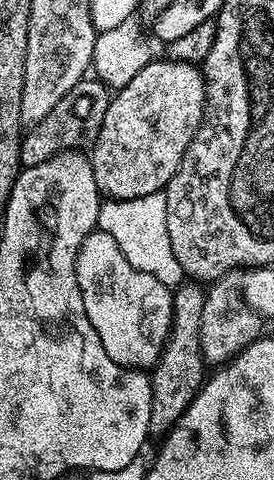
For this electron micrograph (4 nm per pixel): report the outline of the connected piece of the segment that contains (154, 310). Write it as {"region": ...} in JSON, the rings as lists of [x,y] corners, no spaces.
{"region":[[[98,228],[81,244],[77,256],[77,284],[85,300],[89,324],[97,328],[105,352],[117,364],[146,371],[161,356],[171,331],[172,287],[133,268],[125,260],[117,240]]]}

